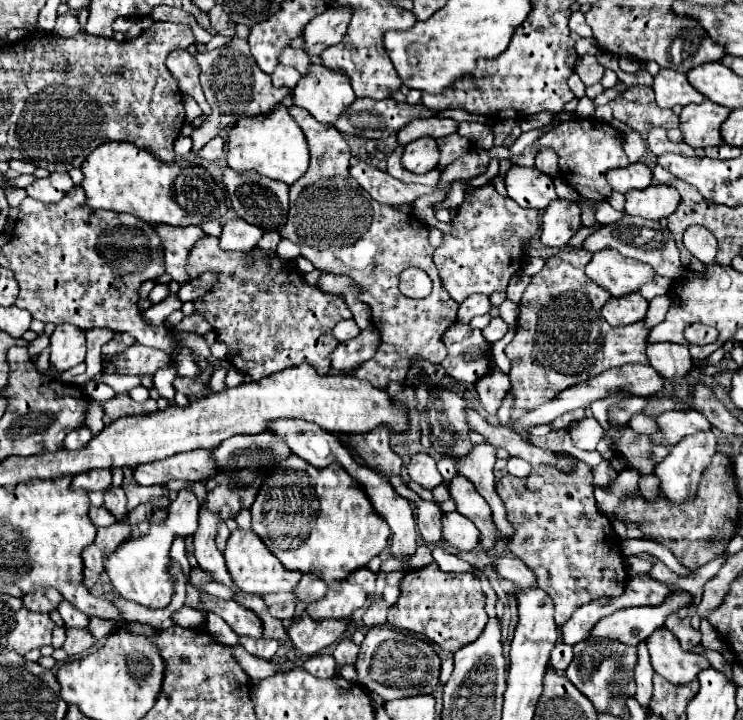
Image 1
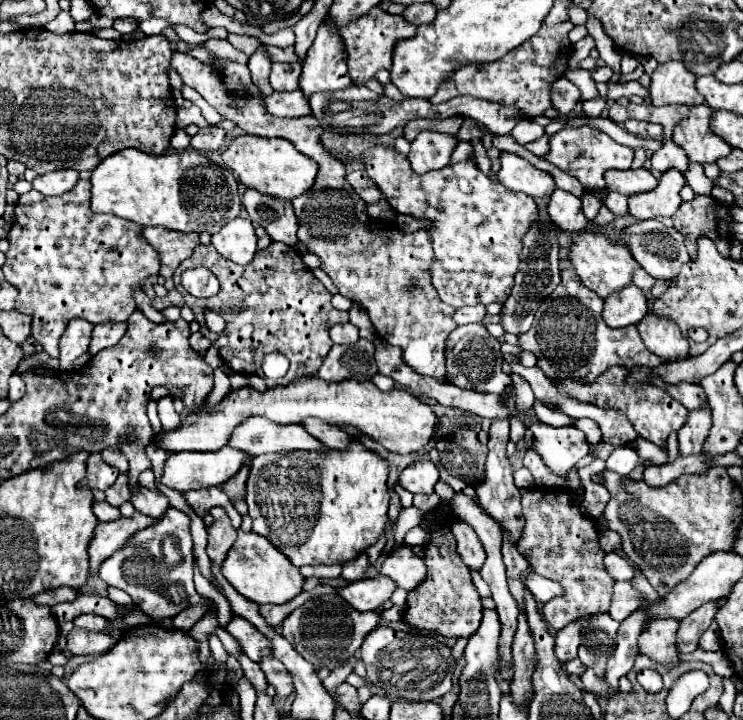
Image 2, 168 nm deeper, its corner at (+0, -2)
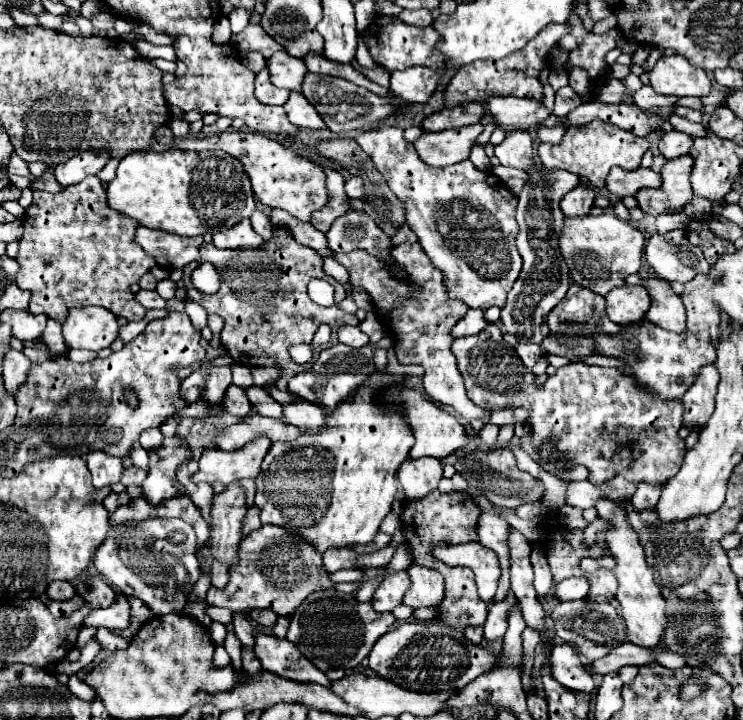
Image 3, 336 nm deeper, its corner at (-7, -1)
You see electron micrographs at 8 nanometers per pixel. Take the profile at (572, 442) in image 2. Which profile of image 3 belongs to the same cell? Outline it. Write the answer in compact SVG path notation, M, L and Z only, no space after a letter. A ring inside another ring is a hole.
M506 408L506 410L496 410L496 412L492 412L490 422L492 422L492 424L498 424L498 426L512 424L512 422L514 422L514 412L512 412L510 408Z

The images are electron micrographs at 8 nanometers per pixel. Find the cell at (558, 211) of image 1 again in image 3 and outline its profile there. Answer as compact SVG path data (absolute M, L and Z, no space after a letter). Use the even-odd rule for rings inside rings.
M578 186L576 190L568 192L560 202L564 216L586 216L594 204L594 198L596 192L592 188Z

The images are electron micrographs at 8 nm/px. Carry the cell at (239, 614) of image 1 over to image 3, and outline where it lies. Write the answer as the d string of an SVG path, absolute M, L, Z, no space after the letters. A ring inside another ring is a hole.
M260 634L256 636L254 652L264 670L282 678L292 678L296 682L320 682L324 686L330 682L326 674L318 670L308 658L304 658L300 650L296 650L296 646L292 646L288 640Z

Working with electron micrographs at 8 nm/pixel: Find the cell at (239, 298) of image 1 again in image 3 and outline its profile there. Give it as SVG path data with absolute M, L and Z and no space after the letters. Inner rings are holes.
M278 226L278 228L274 230L272 238L270 238L268 242L264 242L260 248L248 248L248 250L220 250L220 248L216 248L214 244L202 244L202 248L200 248L200 260L198 260L198 262L192 262L192 264L188 264L188 266L184 268L184 278L182 278L182 280L184 280L186 284L190 284L188 296L190 296L194 302L198 302L200 306L204 306L206 312L216 312L218 316L224 318L224 330L222 330L222 334L220 334L220 342L222 342L224 350L228 350L228 354L234 358L236 364L246 364L246 366L278 366L278 368L282 368L282 378L284 378L284 380L290 380L290 378L294 378L296 374L308 370L308 366L312 366L312 362L316 362L318 354L320 354L324 348L329 348L338 343L336 331L340 326L344 326L344 324L348 324L348 322L350 322L350 324L358 324L358 318L356 318L354 314L348 316L348 314L342 312L338 306L330 306L330 308L318 306L318 304L314 304L314 302L308 298L308 292L306 292L306 290L308 290L308 282L310 282L312 278L322 278L322 280L326 280L326 282L330 282L330 284L334 286L334 292L336 292L336 294L334 294L334 300L336 300L336 304L346 296L344 286L342 286L340 282L336 282L334 278L330 278L328 274L324 274L322 264L324 264L324 262L322 262L320 254L316 254L314 250L308 250L308 246L298 244L298 242L294 240L294 236L290 234L290 230L286 230L284 226ZM202 262L214 264L216 270L218 270L218 274L220 274L220 282L222 282L222 284L220 284L220 290L218 290L216 294L210 294L210 296L208 296L208 294L202 294L202 292L196 290L194 284L190 282L192 270L194 270L196 266L200 266ZM254 296L260 296L260 300L264 300L262 296L268 296L266 302L268 302L270 306L266 304L266 308L268 308L270 312L262 312L262 306L256 308L256 306L254 306ZM320 324L328 324L328 326L330 326L330 330L332 331L330 341L314 348L312 360L310 360L308 364L304 364L304 366L294 364L294 362L290 360L288 348L290 348L292 344L302 344L302 342L310 344L312 338L314 338L314 332L318 330Z

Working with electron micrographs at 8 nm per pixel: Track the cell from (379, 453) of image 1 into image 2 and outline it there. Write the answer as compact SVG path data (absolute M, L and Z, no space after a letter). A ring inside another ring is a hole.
M309 419L309 423L303 423L303 427L307 427L307 431L321 439L321 443L325 443L329 449L347 449L351 443L355 443L355 437L349 433L329 427L329 423L317 423L317 419Z

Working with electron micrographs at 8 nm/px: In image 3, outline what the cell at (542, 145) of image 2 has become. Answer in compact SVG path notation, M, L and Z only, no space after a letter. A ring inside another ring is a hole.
M540 126L538 128L538 140L548 142L548 144L558 144L564 136L564 130L566 130L566 126L552 126L552 128Z

